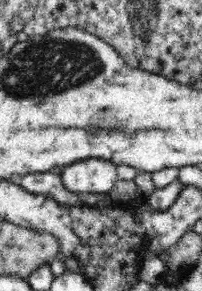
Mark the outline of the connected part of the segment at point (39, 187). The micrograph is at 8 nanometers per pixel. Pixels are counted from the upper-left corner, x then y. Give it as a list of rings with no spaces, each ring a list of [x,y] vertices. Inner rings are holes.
[[[51,171],[26,174],[16,181],[28,192],[51,196],[60,206],[76,206],[79,202],[76,193],[66,190],[59,175]]]

